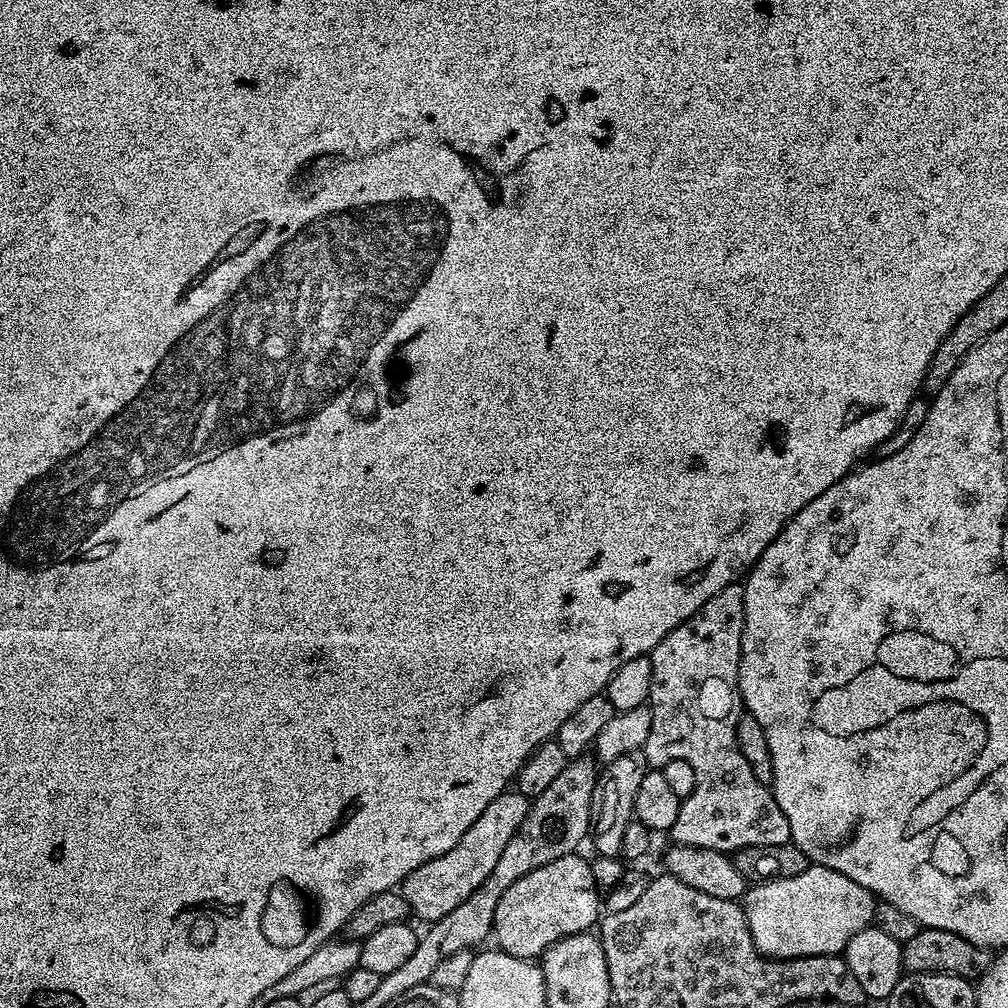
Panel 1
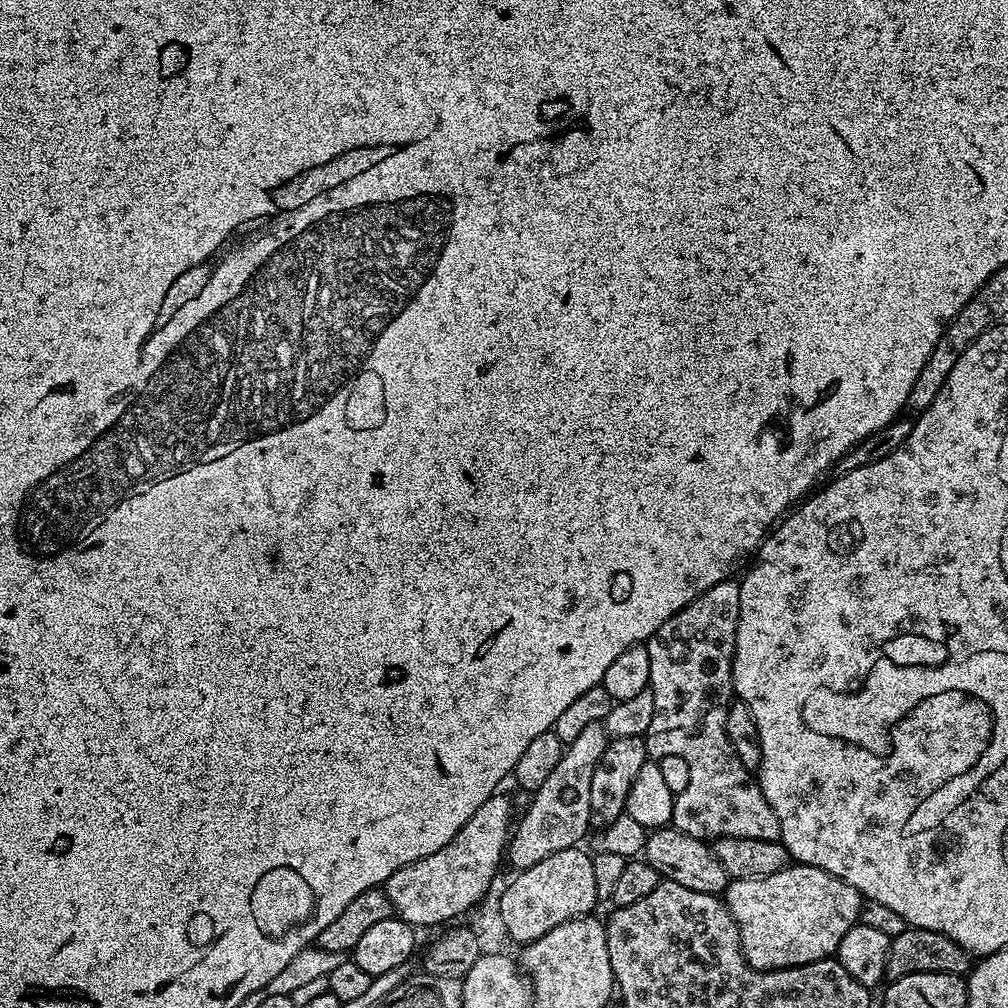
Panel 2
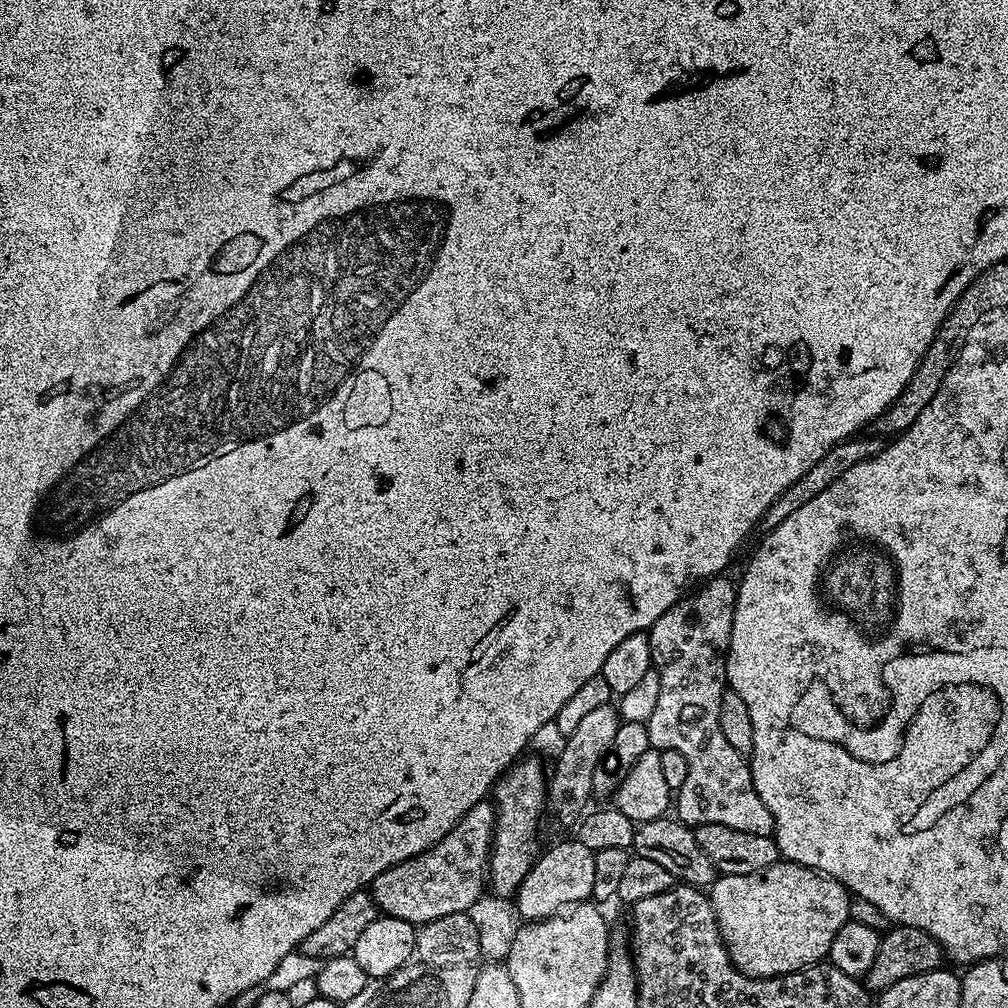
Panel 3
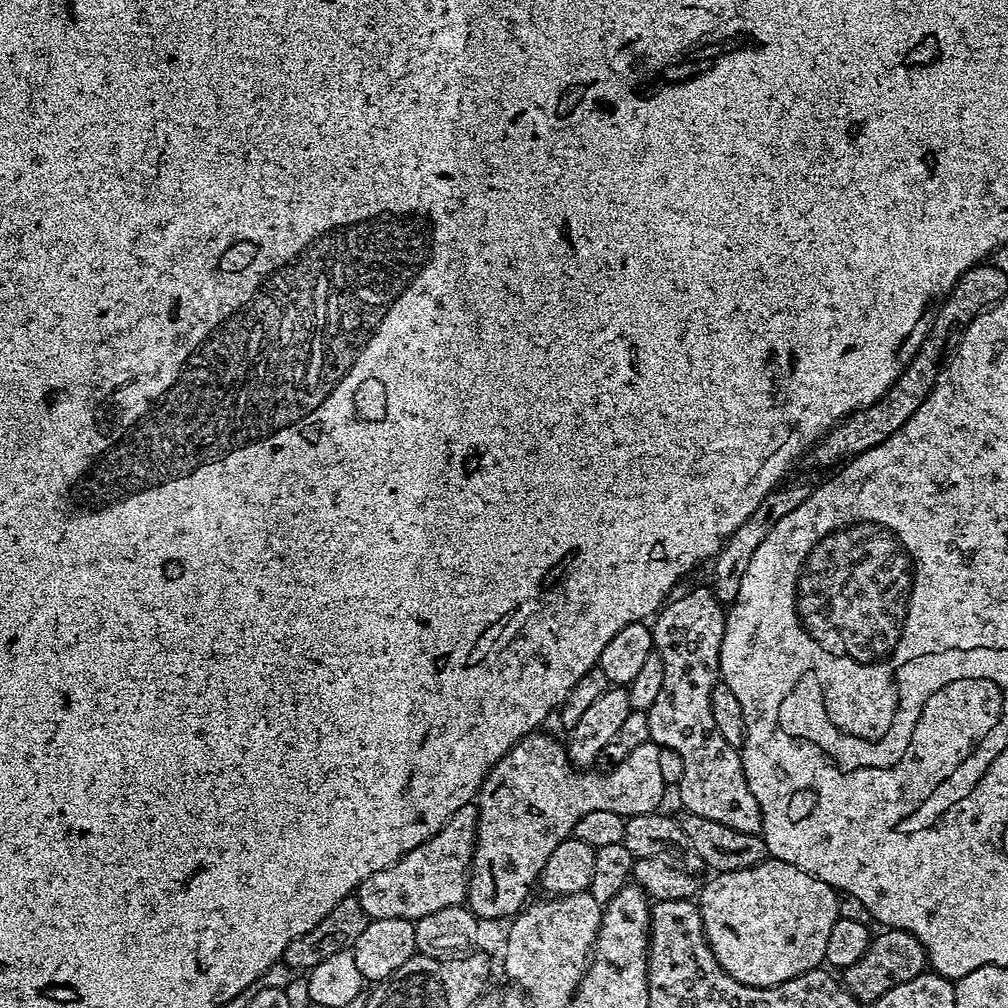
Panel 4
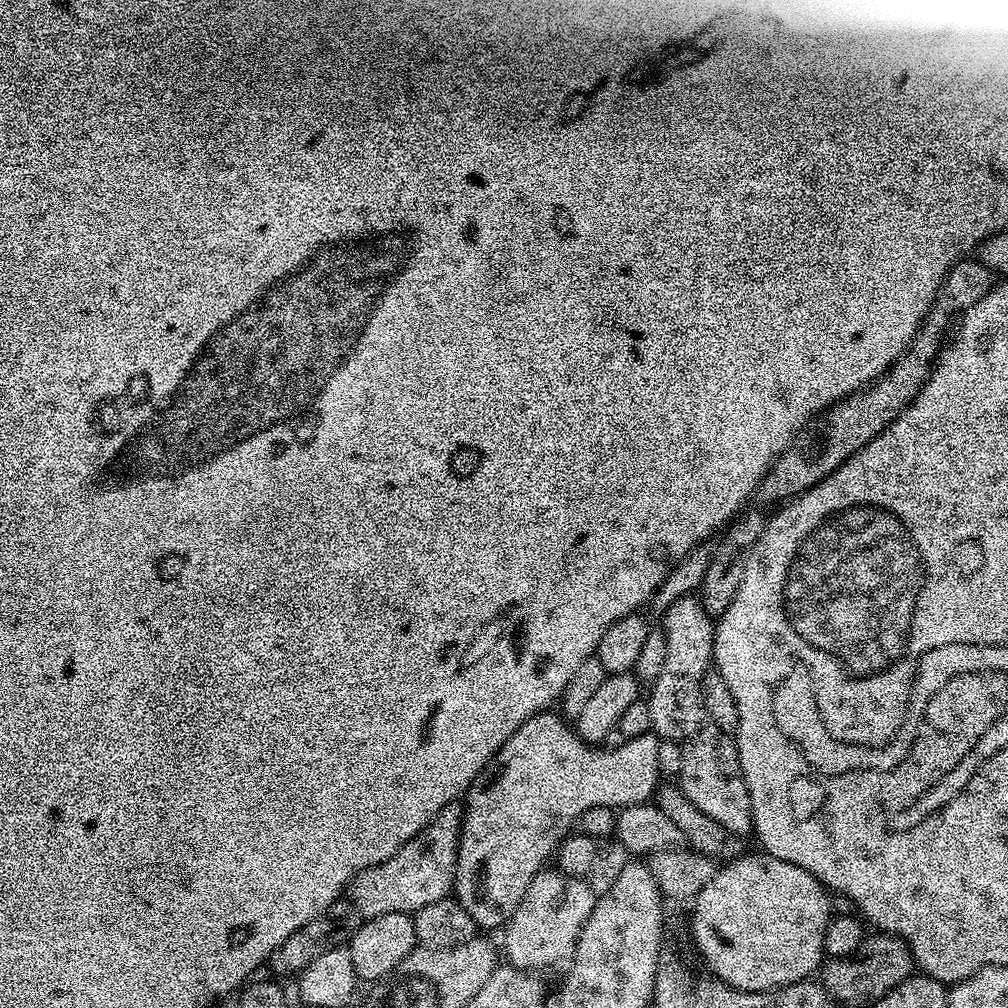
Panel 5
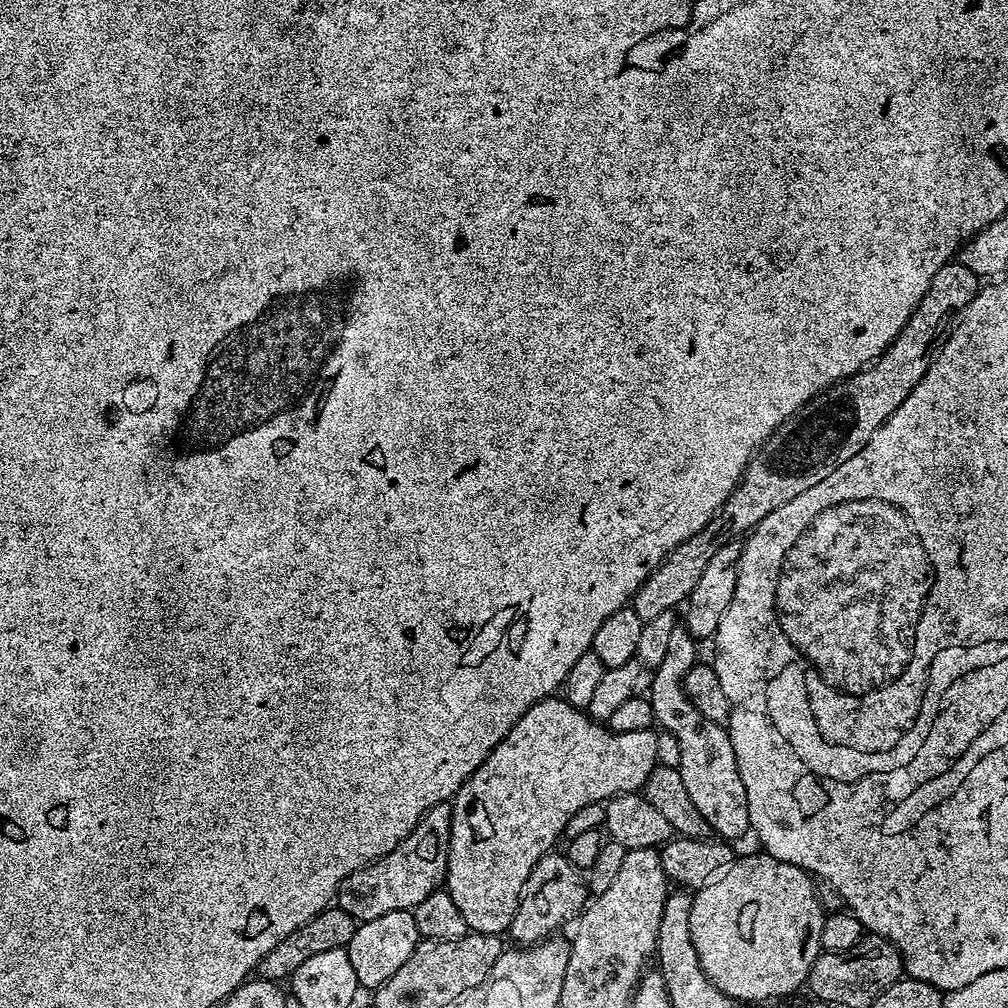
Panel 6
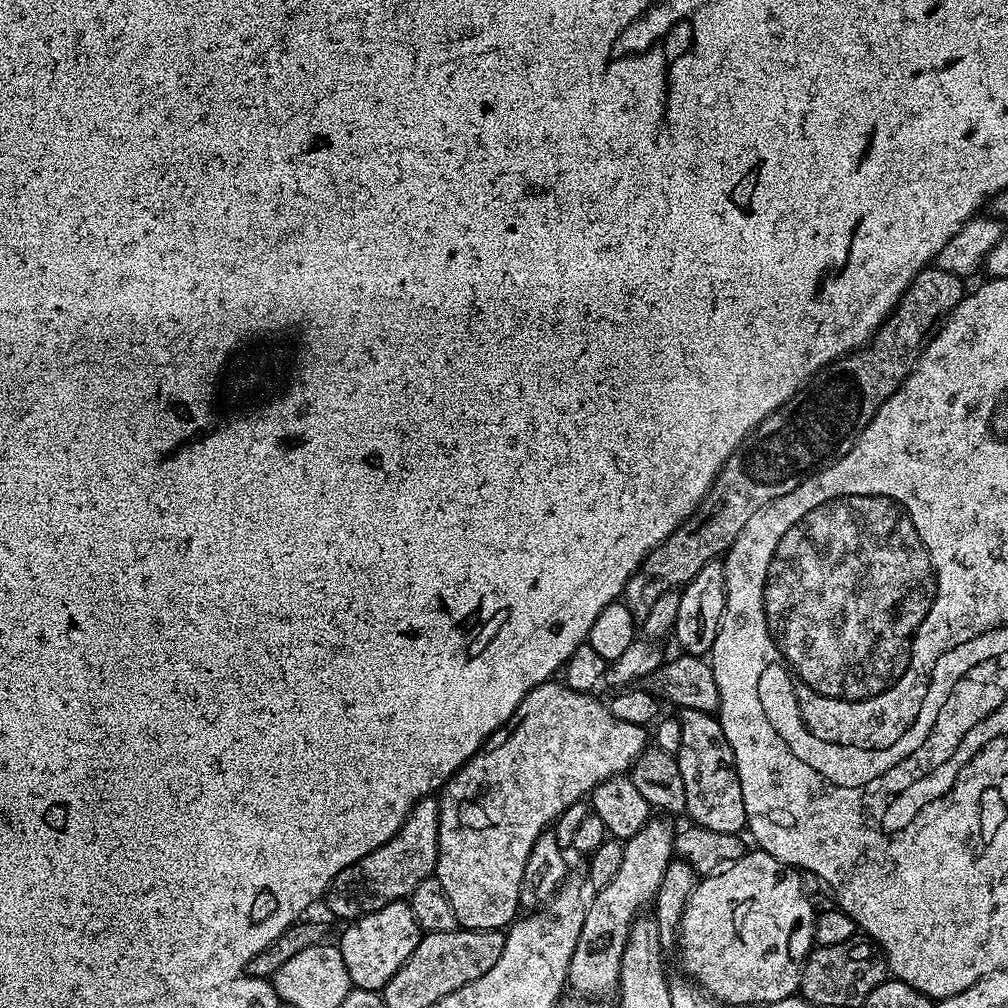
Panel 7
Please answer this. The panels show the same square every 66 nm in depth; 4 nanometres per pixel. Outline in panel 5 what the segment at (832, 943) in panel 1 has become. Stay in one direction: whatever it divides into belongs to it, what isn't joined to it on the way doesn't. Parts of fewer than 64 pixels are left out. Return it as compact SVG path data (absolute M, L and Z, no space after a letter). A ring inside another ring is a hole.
M745 854L725 863L696 895L692 908L692 940L715 979L740 992L770 992L809 979L821 967L824 935L832 916L829 893L806 870L767 854Z

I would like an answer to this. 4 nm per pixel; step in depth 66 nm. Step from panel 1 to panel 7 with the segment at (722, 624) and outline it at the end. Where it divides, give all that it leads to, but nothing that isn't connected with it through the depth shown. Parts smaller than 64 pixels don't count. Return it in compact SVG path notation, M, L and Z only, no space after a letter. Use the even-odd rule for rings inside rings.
M683 710L678 719L682 726L682 746L676 751L676 761L682 770L682 786L686 786L686 816L693 825L706 830L718 830L718 834L740 834L745 831L748 819L742 802L742 786L736 769L734 750L722 734L722 726L715 715L698 710Z

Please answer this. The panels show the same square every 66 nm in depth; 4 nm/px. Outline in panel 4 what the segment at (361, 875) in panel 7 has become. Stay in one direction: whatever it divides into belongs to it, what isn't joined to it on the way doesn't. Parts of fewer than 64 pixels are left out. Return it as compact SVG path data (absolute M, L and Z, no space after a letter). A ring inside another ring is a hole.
M475 803L454 810L446 826L434 838L414 846L410 854L398 858L386 870L370 874L356 887L356 903L369 920L402 918L413 922L422 919L434 910L446 906L463 905L468 894L468 870L472 866L472 851L476 848L476 823L478 814Z

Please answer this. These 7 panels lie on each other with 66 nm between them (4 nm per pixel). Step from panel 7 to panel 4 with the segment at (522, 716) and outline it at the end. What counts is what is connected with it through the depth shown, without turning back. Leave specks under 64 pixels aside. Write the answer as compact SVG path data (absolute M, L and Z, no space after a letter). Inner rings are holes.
M537 730L531 736L523 736L506 755L486 774L475 806L478 814L476 823L476 848L472 851L472 866L468 870L467 907L481 921L511 918L529 903L533 895L532 884L540 879L540 871L546 866L546 858L554 854L563 840L572 836L578 818L590 814L590 810L610 810L625 818L638 814L650 814L661 807L666 785L662 778L658 754L661 745L651 742L638 746L627 758L609 767L609 772L577 770L568 761L565 745L552 736L543 736Z

